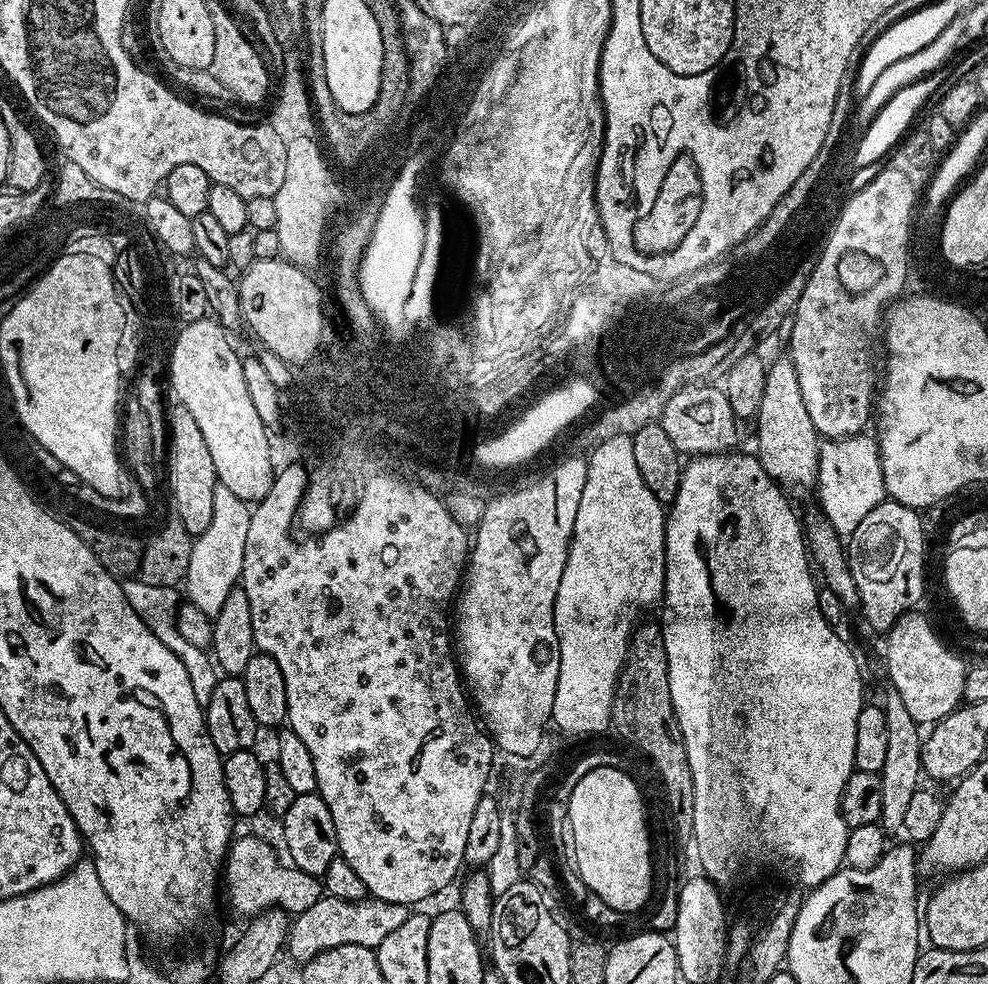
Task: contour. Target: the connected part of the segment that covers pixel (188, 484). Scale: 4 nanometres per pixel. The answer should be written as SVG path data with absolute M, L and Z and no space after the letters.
M172 402L172 405L169 403L166 408L166 488L172 491L172 504L176 507L175 515L194 538L202 535L213 517L214 490L217 483L214 458L210 458L206 438L202 438L202 430L198 430L194 414L190 414L190 410L186 410L186 406L182 403Z

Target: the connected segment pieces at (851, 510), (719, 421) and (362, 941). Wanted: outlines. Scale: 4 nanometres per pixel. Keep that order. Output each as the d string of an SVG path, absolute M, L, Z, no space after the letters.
M875 435L843 436L840 440L825 439L818 458L818 507L826 514L836 533L847 538L858 530L858 522L886 498L884 475L880 465L880 446Z
M708 382L691 383L678 390L666 403L665 412L658 421L666 430L670 442L688 458L730 452L737 447L736 427L738 421L723 387L711 388Z
M324 894L318 902L314 902L314 906L310 906L310 910L299 913L291 921L286 952L294 959L300 960L299 962L307 962L334 946L366 946L375 950L402 925L409 913L410 908L406 904L395 904L375 898L346 902L342 898Z

